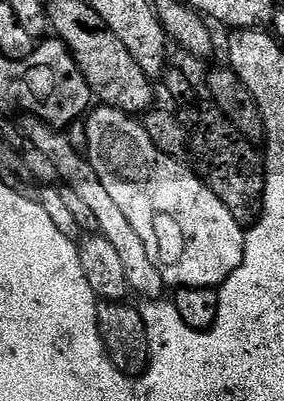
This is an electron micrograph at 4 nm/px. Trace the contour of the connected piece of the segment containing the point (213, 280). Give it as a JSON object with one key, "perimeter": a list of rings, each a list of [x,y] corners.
{"perimeter":[[[99,105],[94,108],[95,123],[99,126],[99,144],[93,156],[95,171],[101,183],[109,189],[114,203],[125,213],[126,220],[136,229],[145,243],[146,252],[153,265],[160,270],[161,277],[172,288],[214,288],[223,286],[225,280],[243,263],[245,253],[244,224],[238,223],[225,209],[221,197],[213,193],[213,189],[203,182],[194,170],[191,171],[180,160],[169,157],[158,147],[147,132],[142,122],[136,121],[126,111],[118,111],[115,107]]]}

